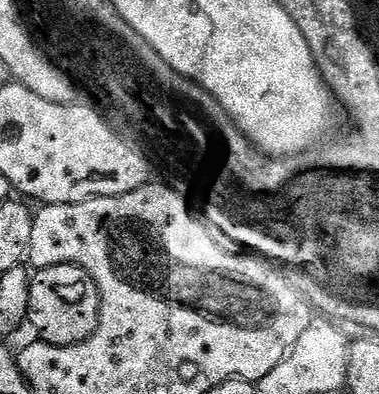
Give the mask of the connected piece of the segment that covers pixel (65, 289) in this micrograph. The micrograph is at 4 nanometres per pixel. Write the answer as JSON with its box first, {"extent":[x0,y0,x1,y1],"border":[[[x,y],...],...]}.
{"extent":[28,264,101,348],"border":[[[60,264],[39,268],[32,273],[31,302],[28,323],[38,332],[46,344],[66,348],[69,344],[81,344],[97,328],[101,313],[101,295],[87,270],[74,264]]]}

